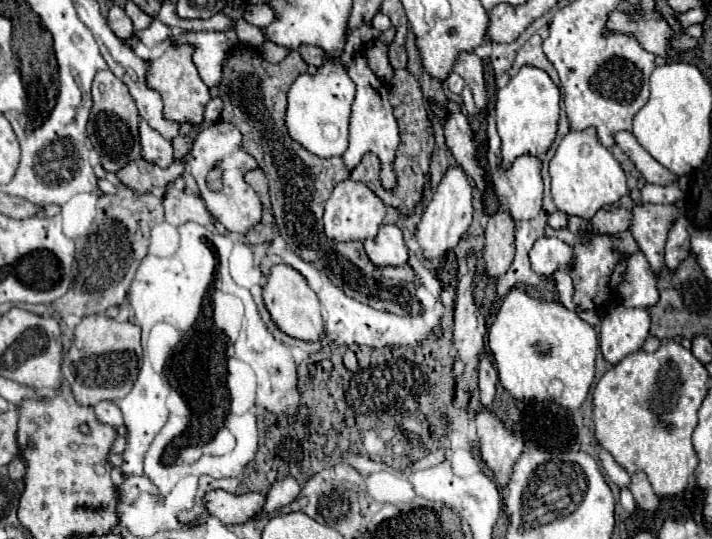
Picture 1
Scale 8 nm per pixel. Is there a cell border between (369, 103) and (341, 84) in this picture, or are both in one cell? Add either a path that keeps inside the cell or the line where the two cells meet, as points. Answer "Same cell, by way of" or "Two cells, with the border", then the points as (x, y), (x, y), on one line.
Two cells, with the border (342, 157), (349, 146), (350, 116), (356, 93), (355, 84), (350, 80), (345, 66)

